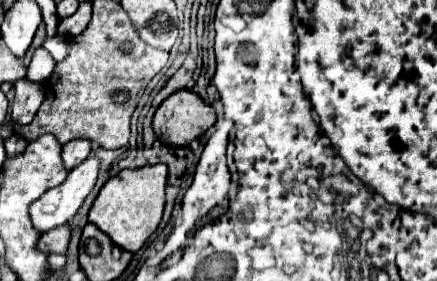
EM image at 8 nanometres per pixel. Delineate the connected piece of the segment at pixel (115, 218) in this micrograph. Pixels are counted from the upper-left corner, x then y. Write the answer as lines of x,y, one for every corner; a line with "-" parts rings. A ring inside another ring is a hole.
154,164
144,166
136,170
122,170
118,176
110,178
100,194
96,196
92,208
90,208
90,222
96,224
102,232
106,232
112,242
128,252
138,252
144,242
156,232
164,204
166,204
166,180
168,180
168,166
166,164

